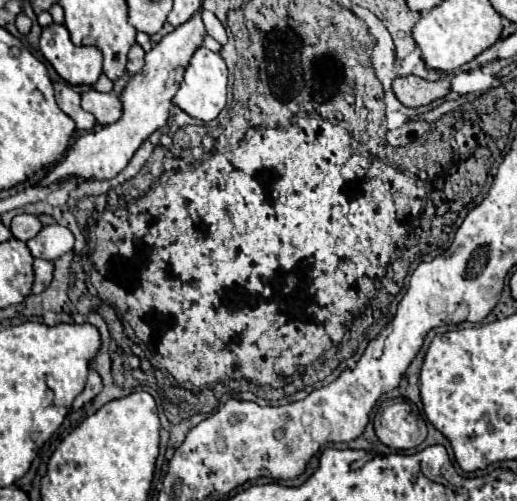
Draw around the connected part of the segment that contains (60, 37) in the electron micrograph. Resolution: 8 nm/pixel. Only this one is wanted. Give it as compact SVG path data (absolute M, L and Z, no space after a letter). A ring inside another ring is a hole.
M52 23L44 27L40 49L58 75L72 85L94 85L102 75L102 51L94 45L74 45L64 25Z

